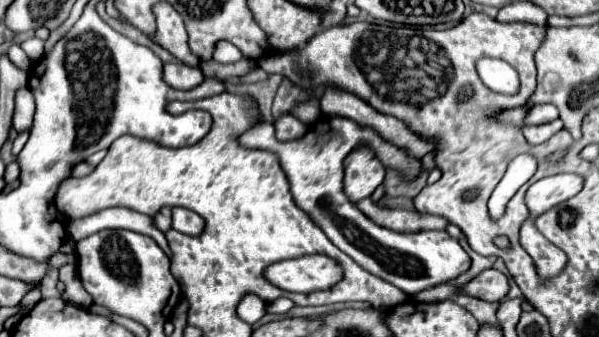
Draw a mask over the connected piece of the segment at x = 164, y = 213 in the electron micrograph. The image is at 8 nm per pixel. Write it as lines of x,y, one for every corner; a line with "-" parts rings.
164,207
164,209
160,209
160,213
154,217
154,225
162,231
162,233
166,233
166,231
170,231
172,229
172,217
170,217
170,209
168,207

